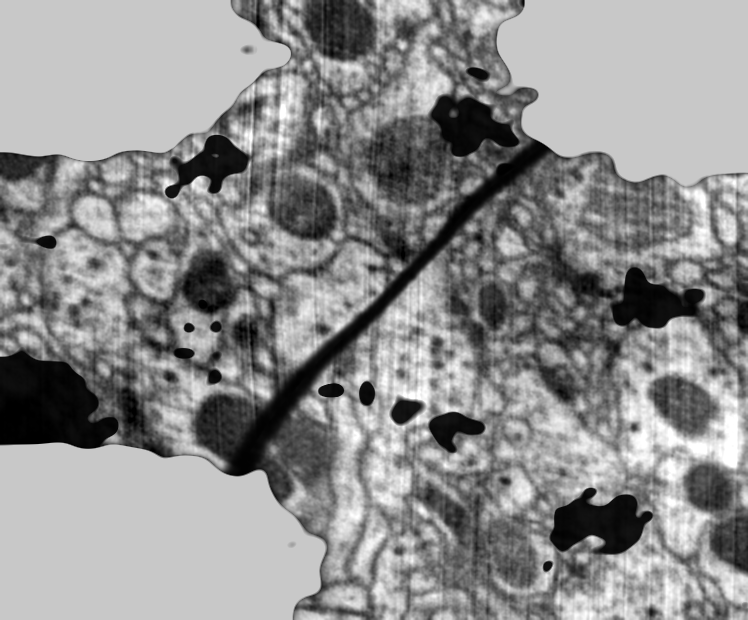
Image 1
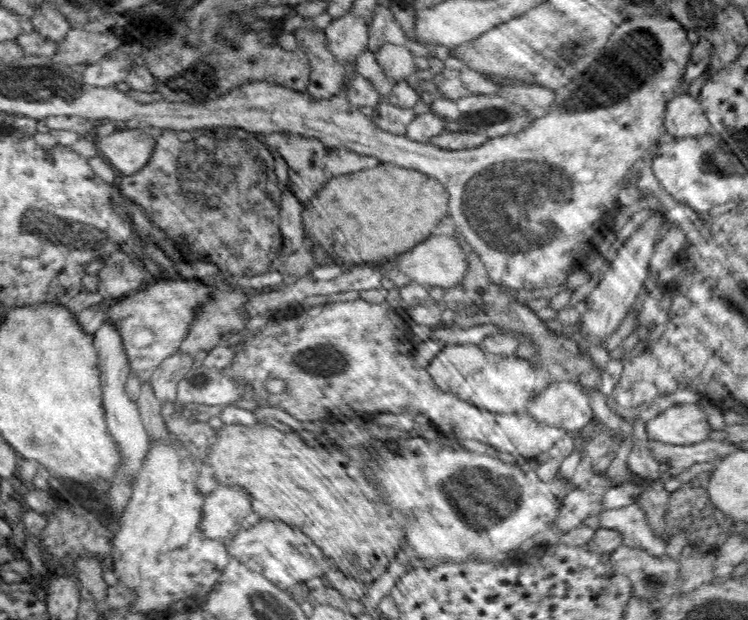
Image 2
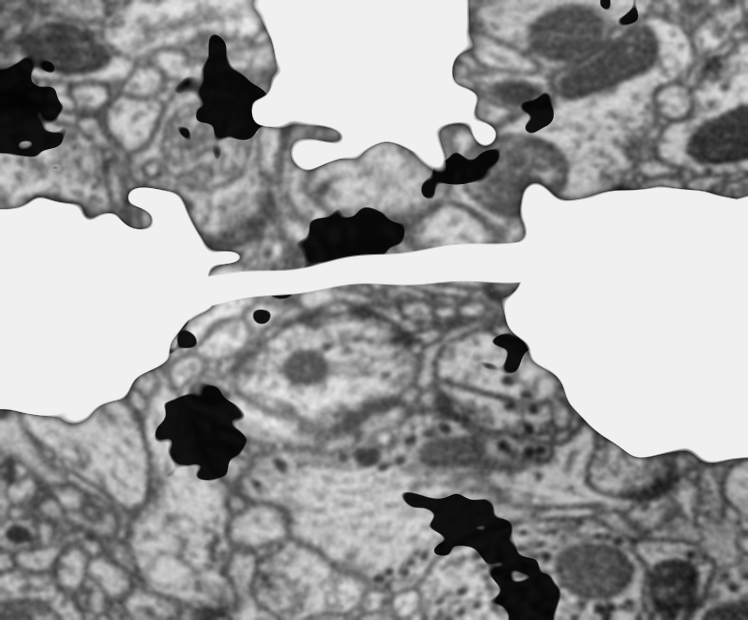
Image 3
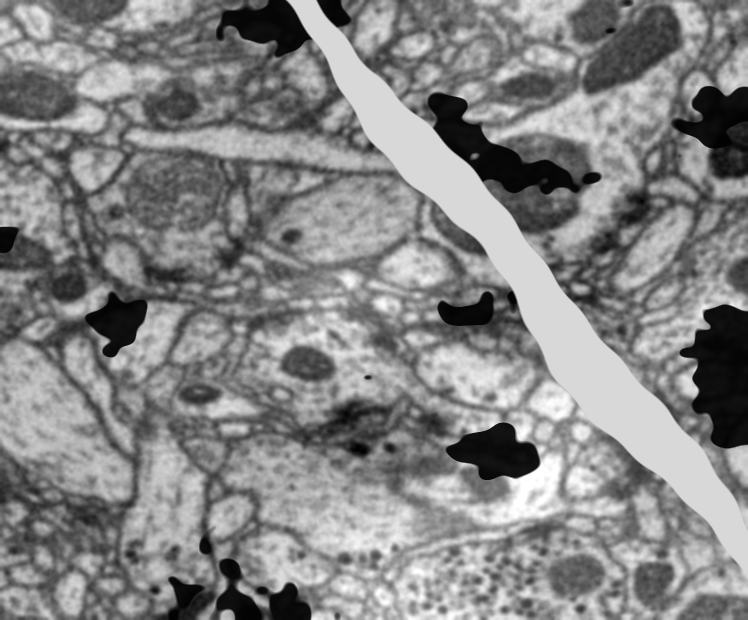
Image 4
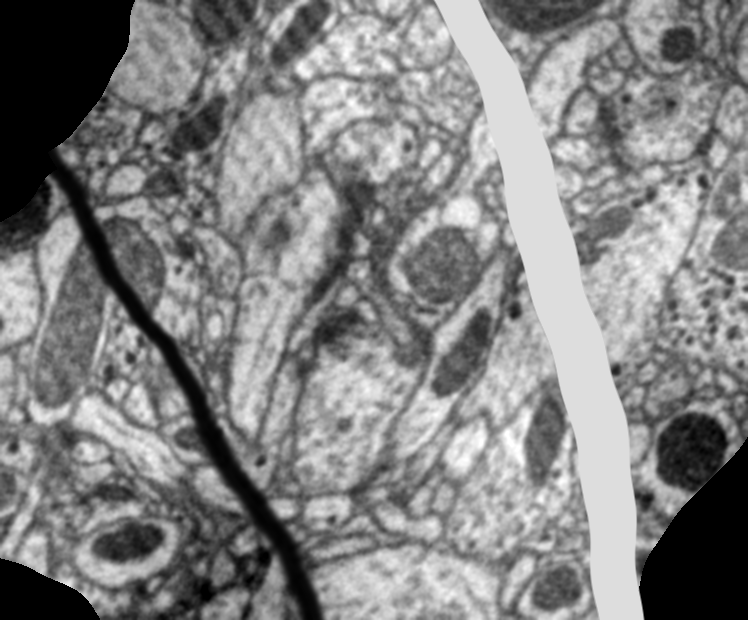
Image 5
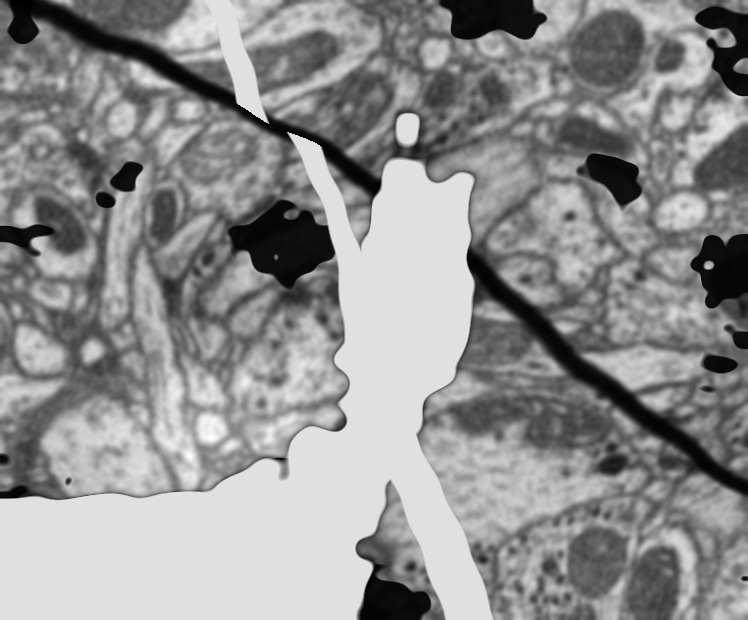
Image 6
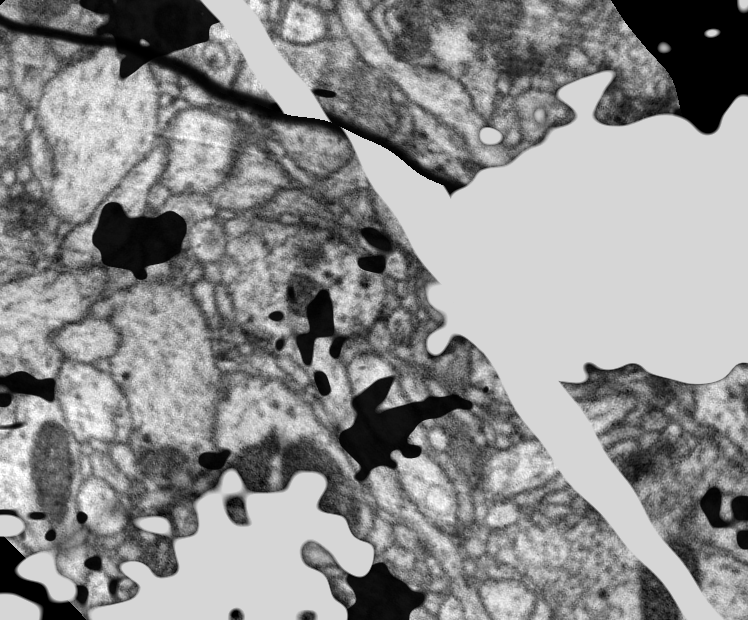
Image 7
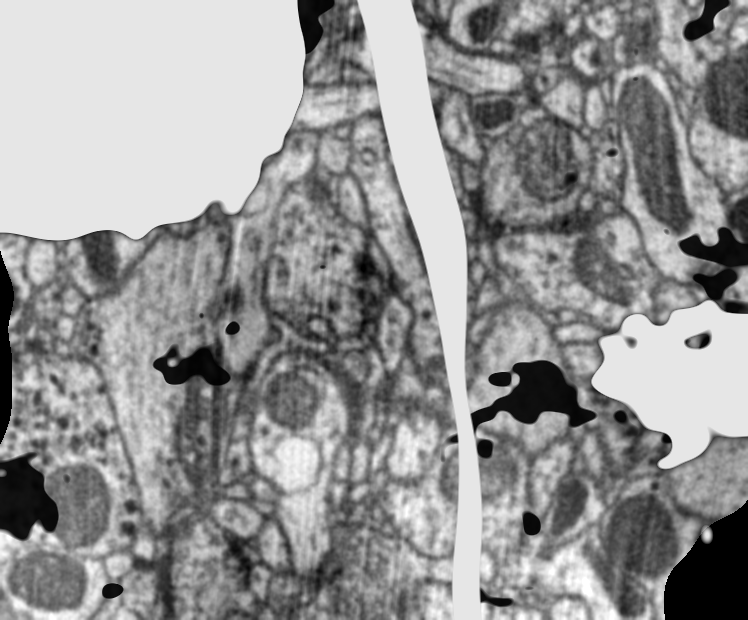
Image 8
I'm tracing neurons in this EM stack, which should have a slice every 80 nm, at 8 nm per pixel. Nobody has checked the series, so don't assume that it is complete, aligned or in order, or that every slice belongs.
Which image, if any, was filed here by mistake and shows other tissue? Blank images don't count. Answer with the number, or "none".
1

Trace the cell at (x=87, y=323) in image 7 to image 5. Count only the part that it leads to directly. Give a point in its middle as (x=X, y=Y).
(x=469, y=442)

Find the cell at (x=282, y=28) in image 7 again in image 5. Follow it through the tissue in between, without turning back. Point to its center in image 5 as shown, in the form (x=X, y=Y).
(x=140, y=403)

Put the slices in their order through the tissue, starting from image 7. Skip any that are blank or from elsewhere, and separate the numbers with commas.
7, 2, 4, 3, 8, 6, 5

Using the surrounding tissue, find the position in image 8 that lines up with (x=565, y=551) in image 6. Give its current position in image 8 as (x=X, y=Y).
(x=87, y=464)

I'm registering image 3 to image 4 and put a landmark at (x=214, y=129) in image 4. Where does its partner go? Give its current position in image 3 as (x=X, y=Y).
(x=237, y=64)

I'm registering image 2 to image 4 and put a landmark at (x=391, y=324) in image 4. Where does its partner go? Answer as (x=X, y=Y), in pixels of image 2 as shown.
(x=419, y=322)

